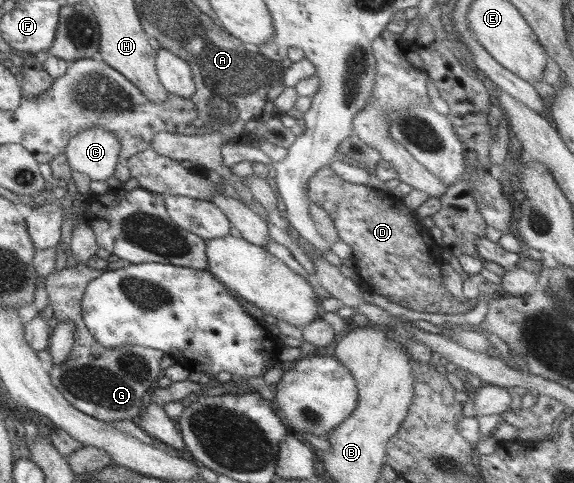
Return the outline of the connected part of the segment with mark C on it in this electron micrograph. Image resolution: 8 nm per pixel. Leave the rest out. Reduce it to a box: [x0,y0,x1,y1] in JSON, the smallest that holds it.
[64,126,121,182]

